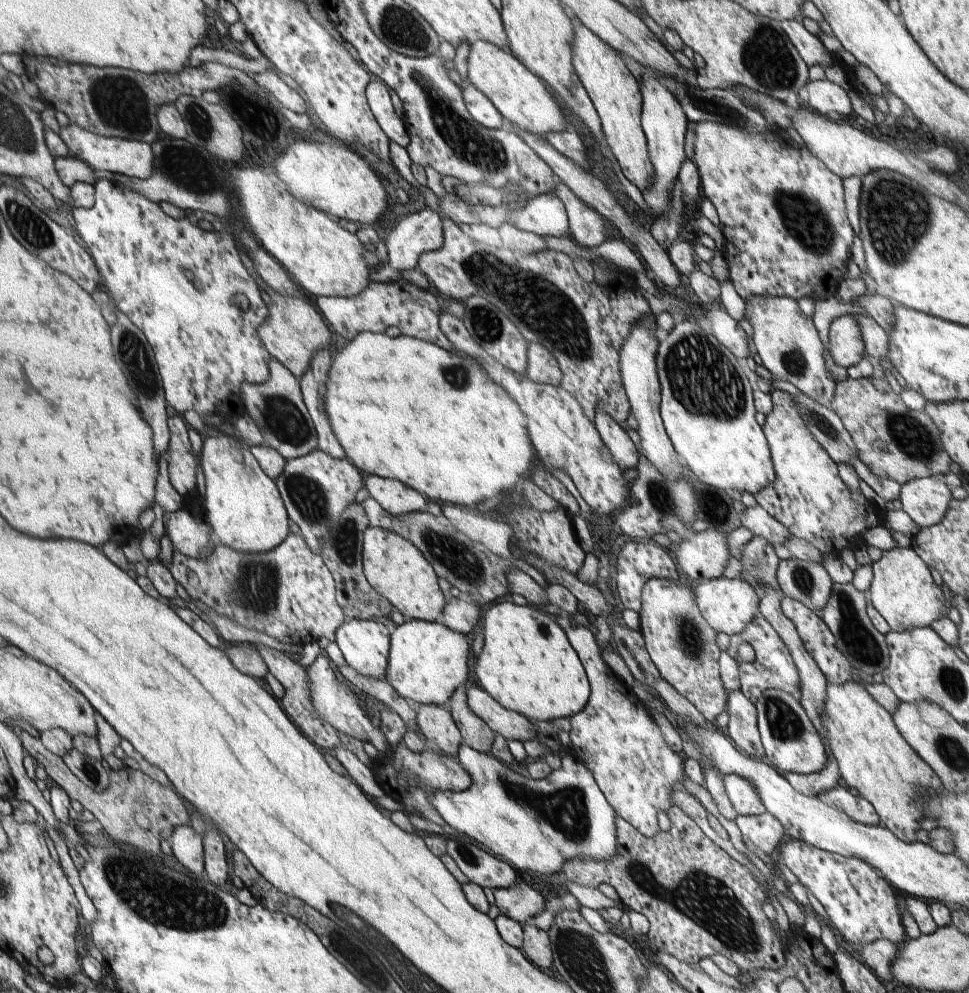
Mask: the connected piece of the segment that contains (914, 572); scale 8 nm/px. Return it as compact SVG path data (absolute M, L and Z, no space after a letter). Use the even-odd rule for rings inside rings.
M892 548L872 564L872 584L866 592L868 601L880 612L893 632L930 627L932 622L947 616L948 606L942 588L936 585L931 572L911 548Z

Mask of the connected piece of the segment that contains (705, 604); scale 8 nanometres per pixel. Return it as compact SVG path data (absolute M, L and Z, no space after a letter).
M706 578L700 580L700 583L693 590L696 595L696 604L699 604L700 612L704 616L704 620L715 628L716 632L723 632L733 636L740 634L748 624L754 620L754 612L758 610L760 605L760 594L752 588L746 580L738 578Z

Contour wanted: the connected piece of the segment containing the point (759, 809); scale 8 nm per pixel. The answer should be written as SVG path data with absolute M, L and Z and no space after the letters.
M727 774L722 782L737 816L760 815L767 812L756 788L746 778L740 778L738 774Z

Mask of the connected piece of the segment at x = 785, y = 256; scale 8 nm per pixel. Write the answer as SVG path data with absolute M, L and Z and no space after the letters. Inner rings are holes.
M694 122L694 158L693 162L698 168L702 192L718 211L720 217L720 230L726 237L726 245L721 253L726 259L730 271L730 282L738 295L748 302L750 296L786 296L798 301L805 296L814 300L829 298L837 295L838 284L845 280L847 263L851 258L850 247L853 244L855 233L851 228L845 210L845 193L843 179L831 172L816 156L813 156L805 146L795 144L785 137L775 137L768 141L762 134L747 132L745 129L728 126L722 122Z

